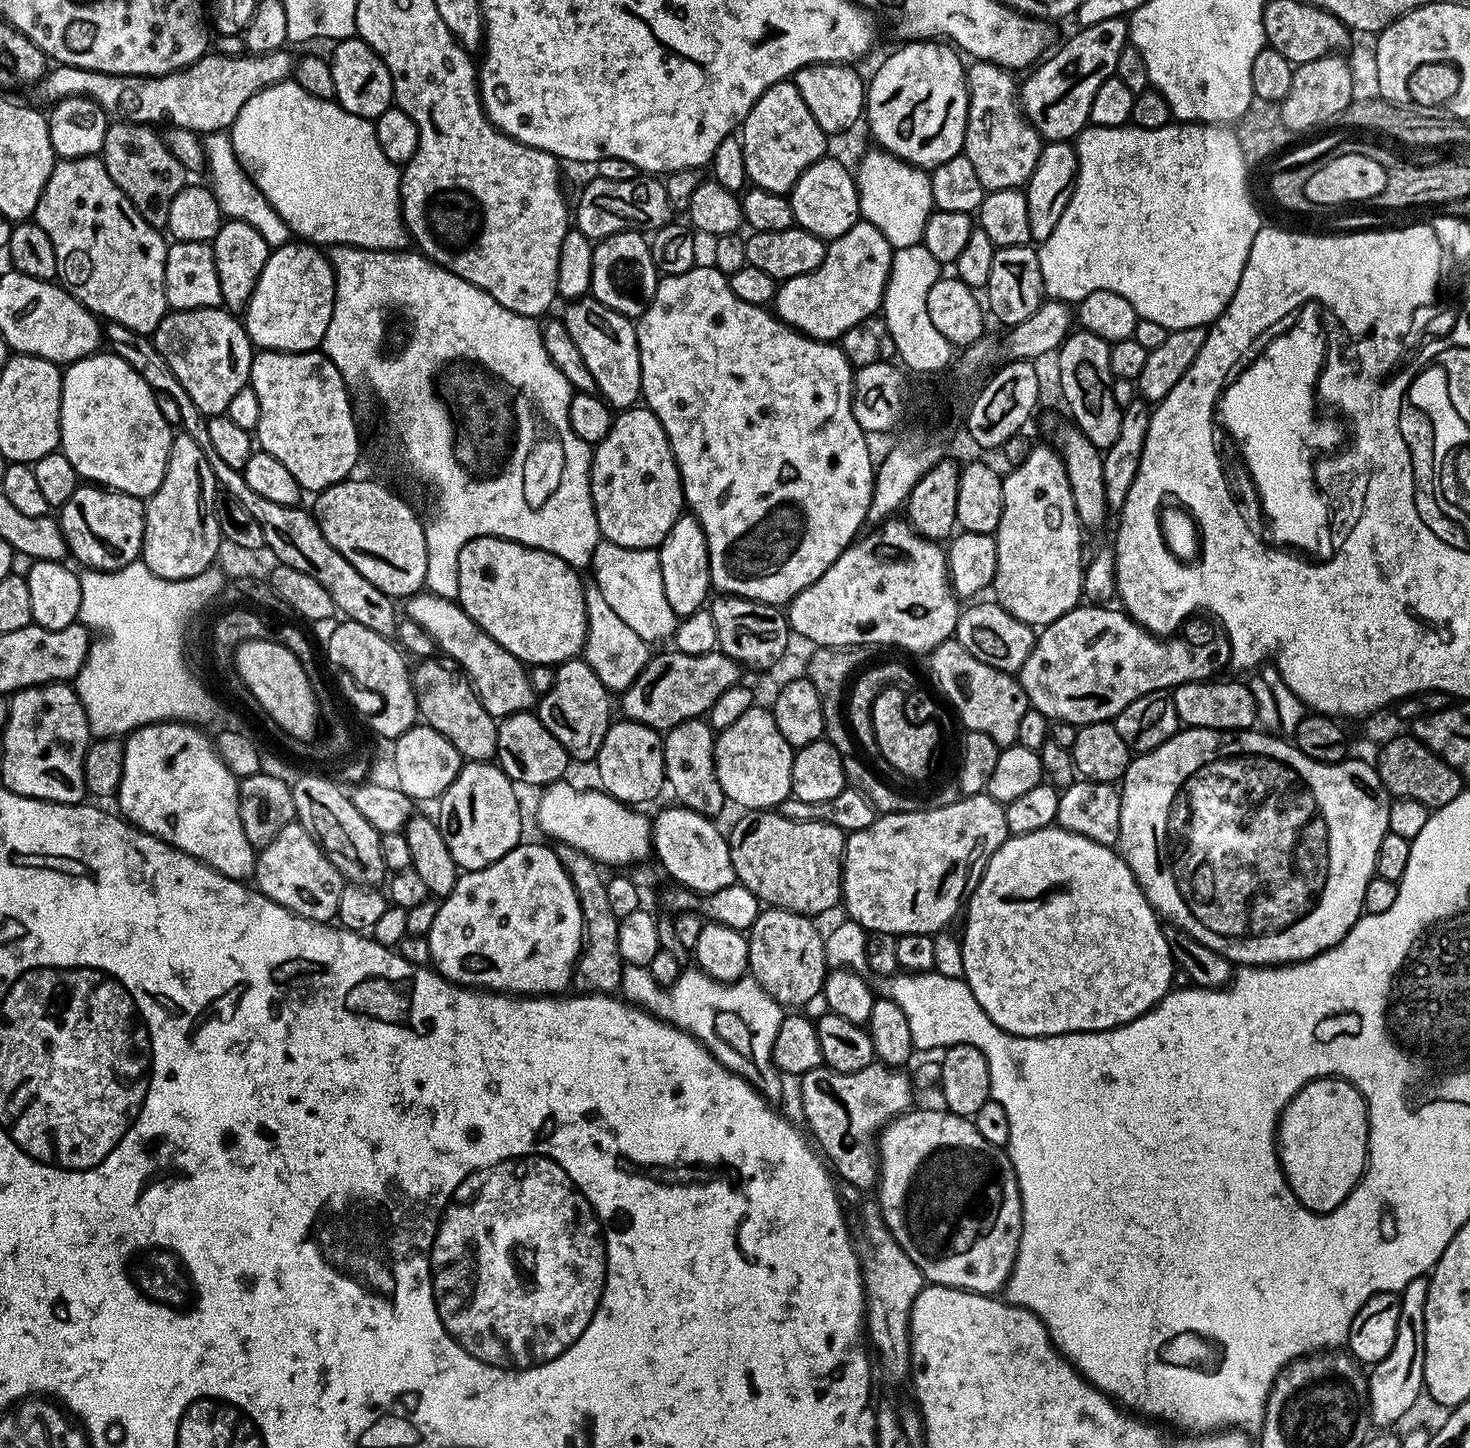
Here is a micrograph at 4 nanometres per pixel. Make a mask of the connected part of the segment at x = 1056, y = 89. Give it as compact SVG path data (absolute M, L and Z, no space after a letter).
M1116 16L1112 20L1076 30L1052 57L1049 55L1027 73L1028 81L1025 84L1023 81L1019 89L1020 107L1028 123L1045 141L1071 141L1089 127L1090 102L1094 102L1098 86L1102 86L1106 78L1116 75L1118 54L1122 54L1129 44L1128 20Z

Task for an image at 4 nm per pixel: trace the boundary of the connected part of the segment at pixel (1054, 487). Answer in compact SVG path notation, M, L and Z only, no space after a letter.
M1047 446L1048 448L1032 448L1028 452L1028 457L1013 470L1009 476L1003 477L1004 481L1004 509L1002 510L1002 518L998 522L995 530L997 542L997 570L993 576L990 588L991 591L996 591L994 596L995 603L1001 604L1007 612L1014 614L1014 618L1018 618L1022 622L1033 626L1043 626L1054 622L1058 618L1062 618L1070 610L1078 607L1082 600L1084 591L1084 566L1086 563L1085 553L1080 553L1080 531L1082 525L1078 514L1074 510L1074 494L1070 494L1070 478L1066 478L1066 466L1062 462L1060 453L1055 447Z

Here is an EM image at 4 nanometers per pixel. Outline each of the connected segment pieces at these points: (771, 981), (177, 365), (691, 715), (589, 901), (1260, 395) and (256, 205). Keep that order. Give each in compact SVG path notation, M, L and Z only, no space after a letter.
M765 907L756 916L751 928L747 929L749 962L751 979L756 980L785 1009L800 1010L803 1004L808 1004L812 999L819 997L824 990L824 978L828 975L828 959L824 949L825 933L816 929L817 921L810 916L803 916L785 908Z
M223 307L195 308L185 312L172 310L156 327L154 333L157 350L161 352L162 358L166 360L170 370L177 376L178 382L182 384L187 394L190 394L195 406L198 406L198 410L207 418L225 415L234 394L238 394L238 390L246 387L252 375L254 345L248 339L248 331L244 329L243 323L237 317L235 320L232 316L235 315Z
M669 650L661 656L656 654L651 657L638 678L619 697L618 708L624 711L623 719L667 734L682 722L698 720L708 714L726 690L741 683L740 672L741 665L719 650L706 654L682 654Z
M556 844L556 853L578 894L578 900L584 911L584 948L576 960L576 971L572 974L572 984L580 994L616 994L620 992L620 983L624 977L625 962L618 950L618 926L620 917L610 910L610 901L606 895L606 880L600 872L601 865L594 858L574 850L574 846Z
M1315 303L1305 304L1295 317L1296 325L1274 337L1265 346L1264 353L1225 387L1218 401L1218 420L1224 423L1235 444L1244 447L1244 456L1248 456L1248 464L1252 464L1252 472L1260 476L1260 492L1264 492L1264 504L1268 504L1268 516L1276 536L1288 543L1312 548L1312 552L1328 552L1328 528L1324 528L1324 508L1320 508L1320 500L1316 500L1312 461L1314 454L1331 453L1341 444L1340 428L1334 421L1316 420L1318 381L1326 359L1319 311L1321 309Z
M227 131L214 132L203 137L204 150L206 153L206 172L212 175L210 187L216 196L216 201L220 204L220 211L229 220L241 220L250 226L254 226L254 230L258 230L258 234L262 234L262 238L267 242L269 249L280 247L281 244L289 243L290 229L281 216L274 210L274 206L270 206L268 199L262 194L262 190L258 190L258 186L244 173L244 167L240 165L236 152L232 149L232 138Z

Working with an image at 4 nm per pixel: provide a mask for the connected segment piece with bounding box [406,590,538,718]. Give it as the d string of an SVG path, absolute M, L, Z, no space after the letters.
M421 590L416 595L407 597L406 604L407 619L418 622L418 626L422 626L424 633L432 639L433 645L439 651L441 648L445 652L443 655L471 680L472 689L491 716L503 718L537 707L538 693L530 684L524 661L494 642L494 638L479 628L474 618L470 618L470 614L466 614L455 599Z

